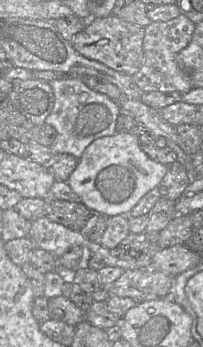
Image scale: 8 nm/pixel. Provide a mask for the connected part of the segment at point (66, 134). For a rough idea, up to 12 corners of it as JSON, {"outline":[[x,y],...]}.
{"outline":[[82,78],[49,82],[53,155],[117,132],[119,103]]}

